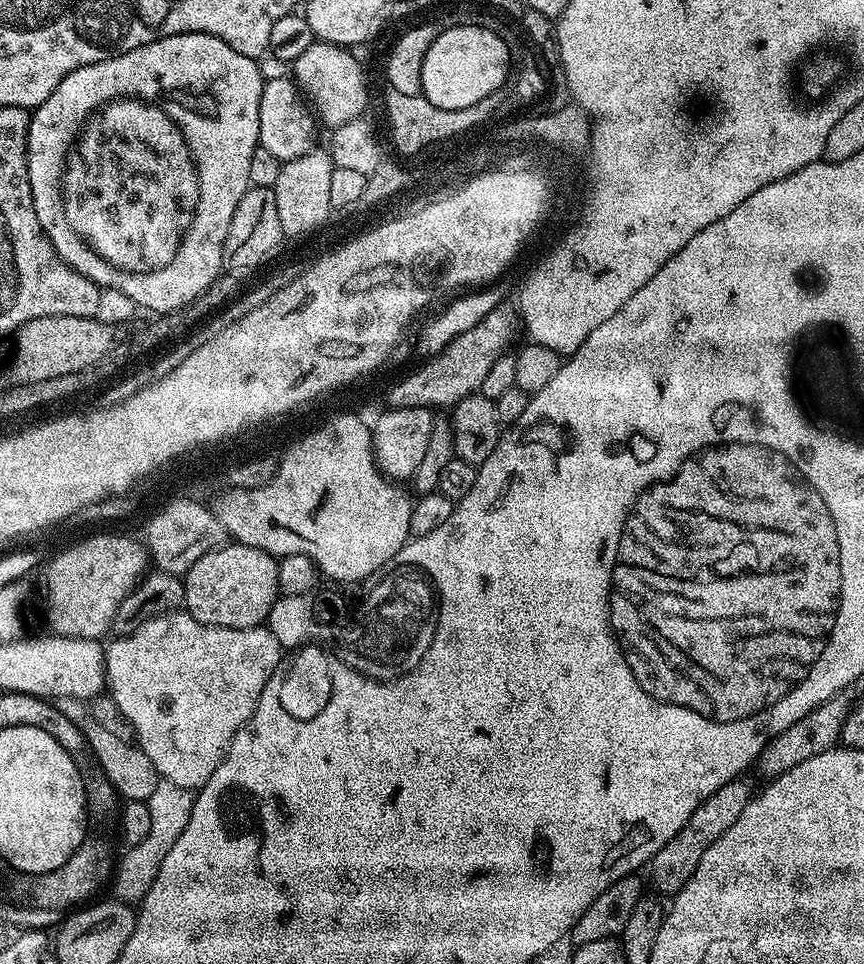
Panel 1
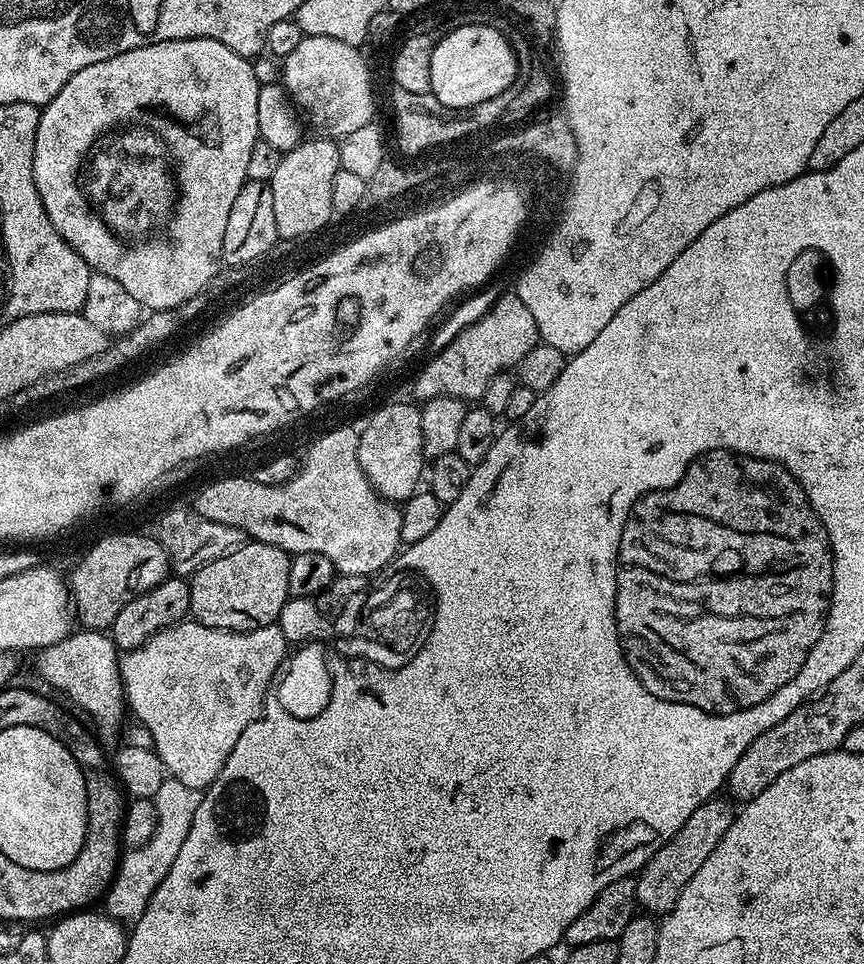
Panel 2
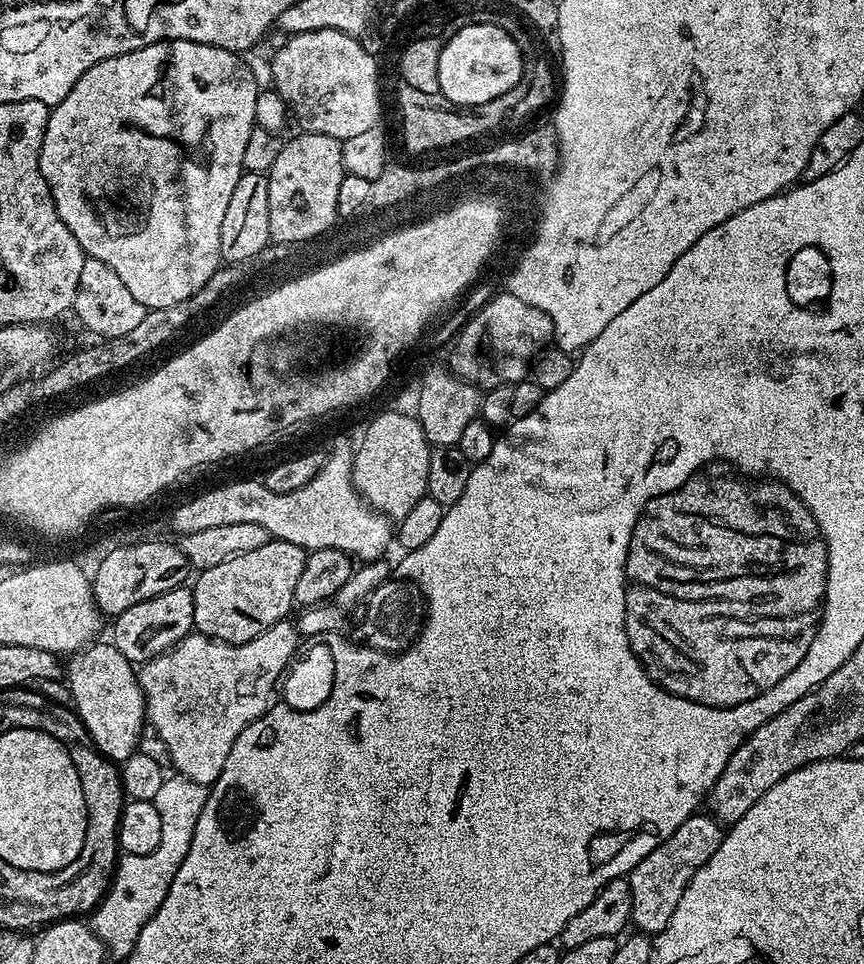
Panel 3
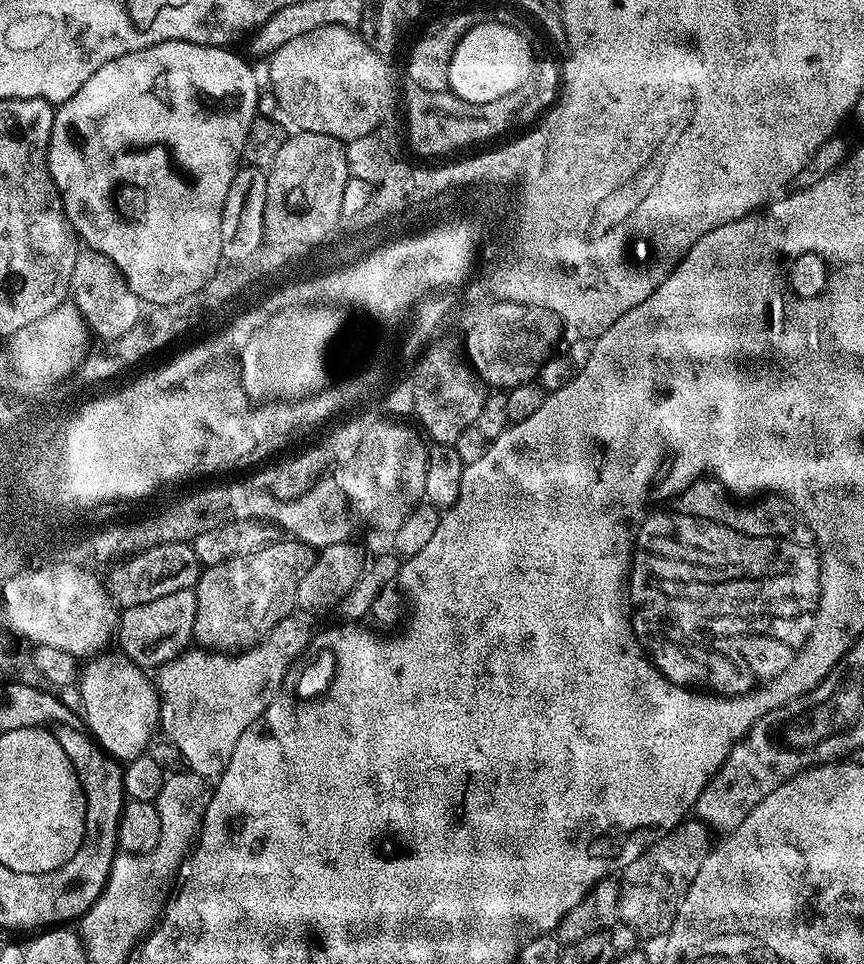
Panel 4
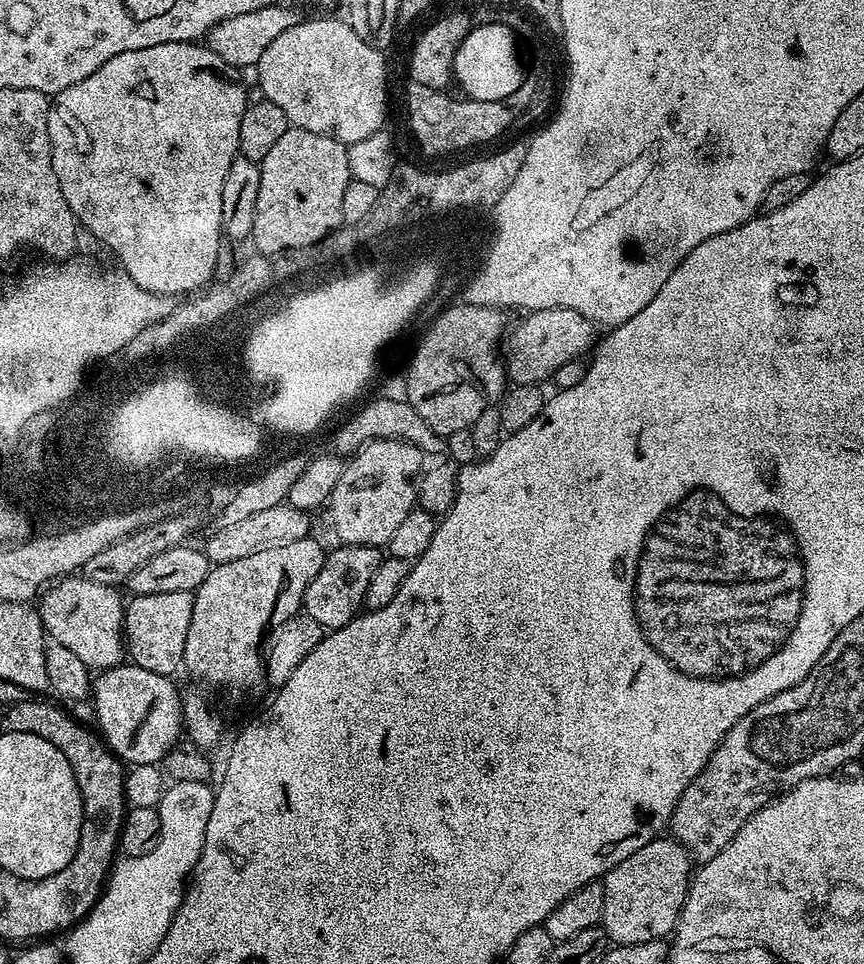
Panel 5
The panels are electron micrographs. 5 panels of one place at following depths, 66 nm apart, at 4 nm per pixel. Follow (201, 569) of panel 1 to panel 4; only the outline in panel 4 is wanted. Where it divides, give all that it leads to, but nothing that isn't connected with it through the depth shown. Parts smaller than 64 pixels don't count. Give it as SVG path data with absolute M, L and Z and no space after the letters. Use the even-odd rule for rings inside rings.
M281 538L269 542L254 554L242 554L233 560L224 560L218 566L204 568L194 589L198 598L198 614L194 614L193 641L201 649L216 654L239 654L252 648L267 636L282 618L293 615L296 608L298 582L314 566L317 549L295 538Z

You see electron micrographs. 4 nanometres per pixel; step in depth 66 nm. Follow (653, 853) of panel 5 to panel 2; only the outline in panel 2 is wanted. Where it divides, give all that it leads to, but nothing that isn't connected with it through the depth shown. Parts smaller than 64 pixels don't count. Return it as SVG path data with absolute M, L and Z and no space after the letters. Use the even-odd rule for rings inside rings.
M713 798L707 800L678 830L678 834L666 846L662 846L640 869L635 877L636 881L636 902L645 913L667 914L672 911L673 906L678 902L686 882L694 878L694 873L698 871L698 866L710 858L710 850L718 846L722 834L730 830L734 819L734 804L731 799Z

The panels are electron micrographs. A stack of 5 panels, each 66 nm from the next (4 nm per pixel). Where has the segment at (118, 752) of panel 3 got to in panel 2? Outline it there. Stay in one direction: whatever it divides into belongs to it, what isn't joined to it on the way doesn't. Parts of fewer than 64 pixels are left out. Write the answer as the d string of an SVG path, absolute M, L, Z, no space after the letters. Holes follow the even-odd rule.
M76 630L56 644L39 649L36 668L40 676L52 688L64 688L64 692L85 712L92 716L92 720L104 732L112 732L121 727L126 716L126 701L124 698L124 684L120 680L120 666L118 663L118 649L111 635L104 630Z

